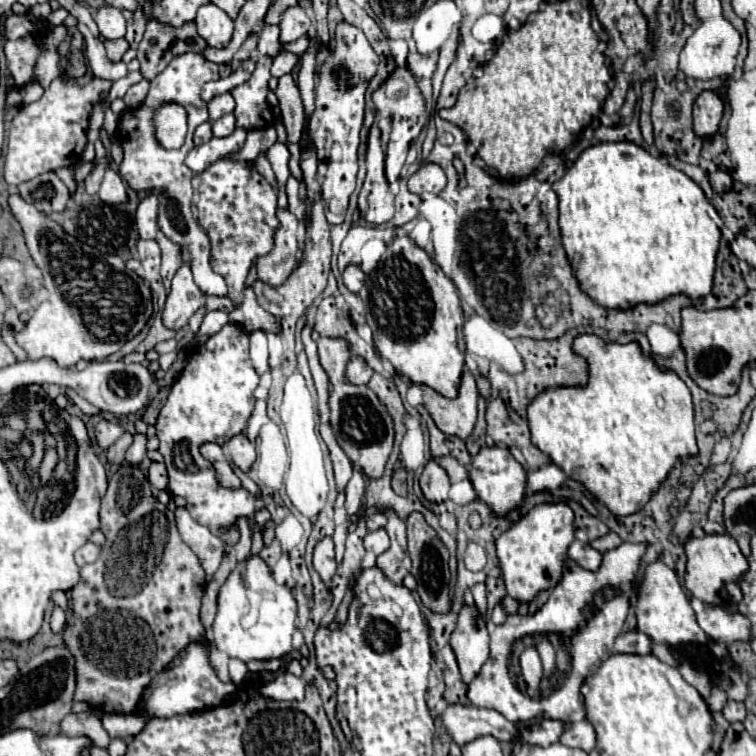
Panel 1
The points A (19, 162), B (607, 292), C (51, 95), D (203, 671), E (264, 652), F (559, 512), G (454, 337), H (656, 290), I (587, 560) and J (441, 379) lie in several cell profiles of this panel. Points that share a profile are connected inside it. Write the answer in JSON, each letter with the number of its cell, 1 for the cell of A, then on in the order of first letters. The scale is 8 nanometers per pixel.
{"A":1,"B":2,"C":1,"D":3,"E":4,"F":5,"G":6,"H":2,"I":7,"J":6}

